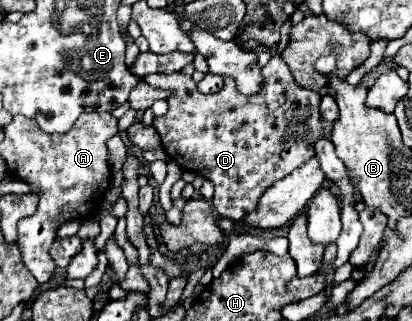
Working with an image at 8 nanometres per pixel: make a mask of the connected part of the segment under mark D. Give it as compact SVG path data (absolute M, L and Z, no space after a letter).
M280 56L270 58L262 70L262 76L264 86L256 96L242 96L232 78L224 78L224 86L216 94L200 94L192 76L186 76L182 72L152 74L144 78L150 86L172 90L172 96L168 98L168 112L160 118L154 118L152 122L160 134L162 148L176 164L180 164L182 170L190 170L194 174L198 172L214 184L214 210L220 216L232 218L234 222L240 222L244 214L256 208L256 200L260 200L260 192L264 192L264 188L270 188L272 182L282 180L300 164L308 162L312 158L312 140L318 140L322 136L322 118L318 112L320 94L298 86Z

